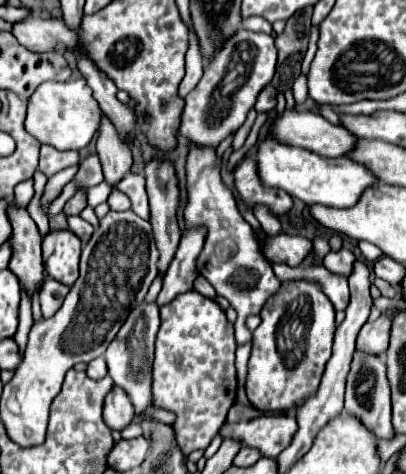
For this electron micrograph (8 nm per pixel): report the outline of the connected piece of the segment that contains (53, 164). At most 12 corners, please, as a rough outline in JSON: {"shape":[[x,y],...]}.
{"shape":[[41,146],[37,170],[53,176],[81,162],[79,152]]}

